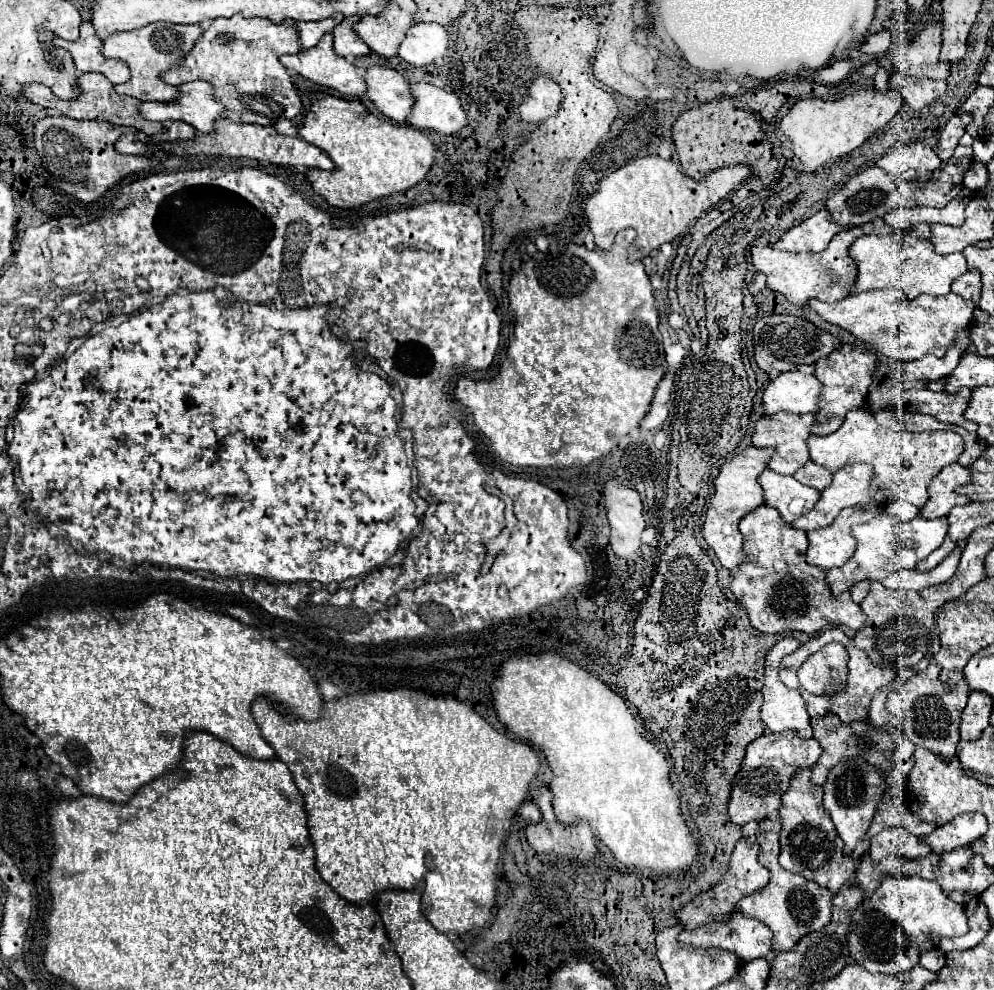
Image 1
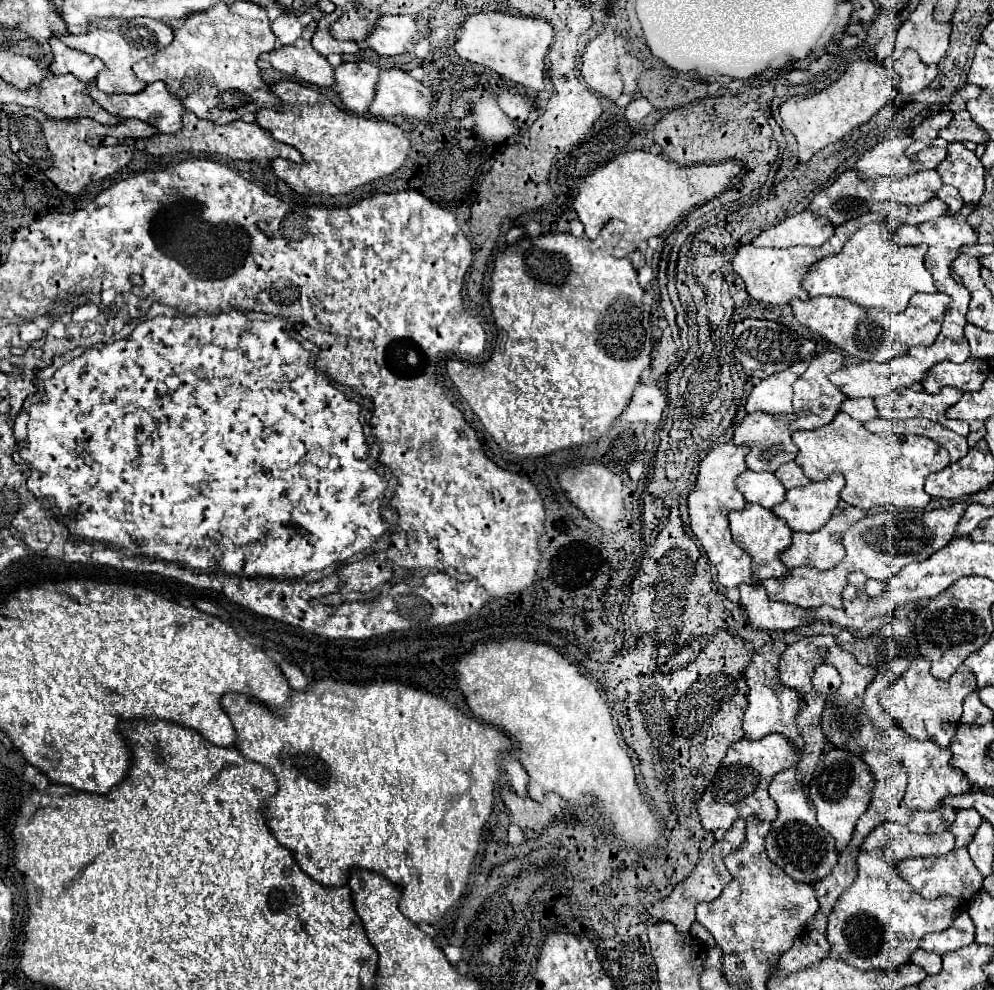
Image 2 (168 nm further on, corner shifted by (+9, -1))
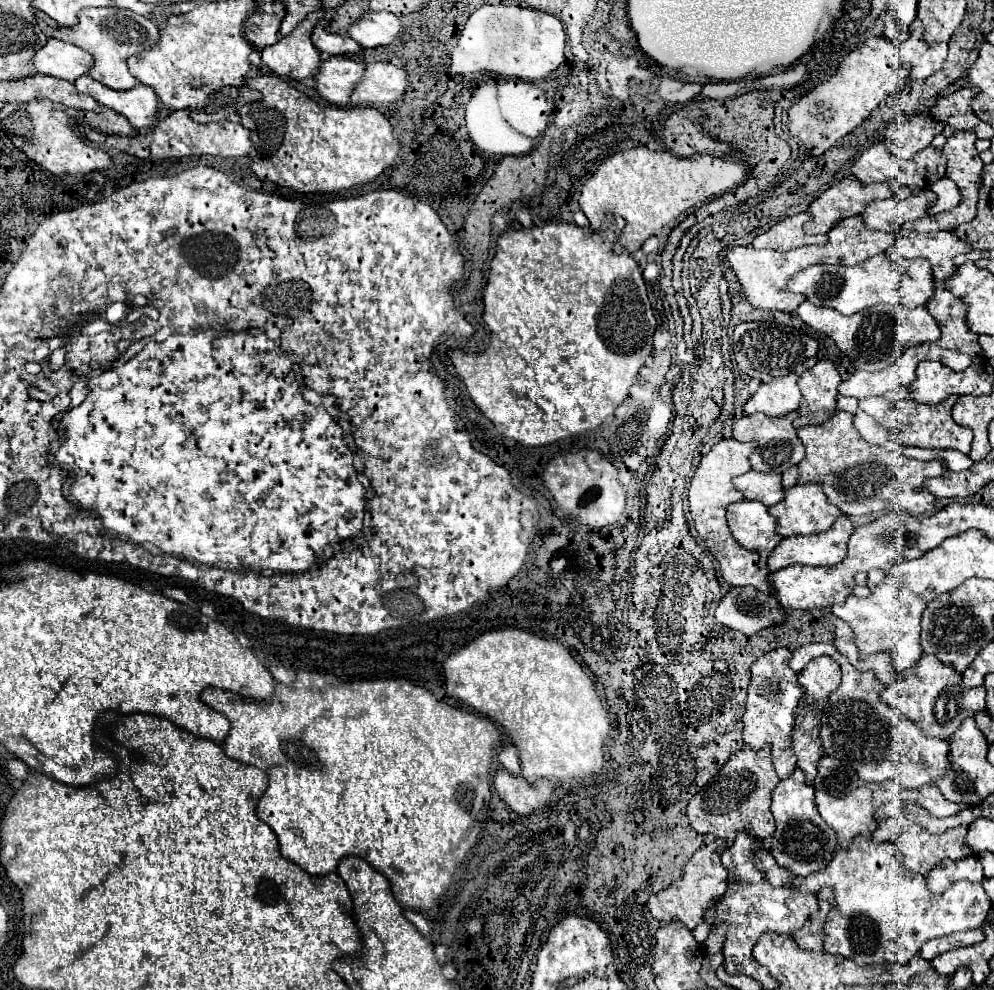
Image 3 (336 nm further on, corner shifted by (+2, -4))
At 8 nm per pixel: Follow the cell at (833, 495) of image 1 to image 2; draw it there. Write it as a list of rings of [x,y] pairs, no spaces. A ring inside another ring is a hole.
[[[832,473],[826,481],[788,489],[786,499],[778,503],[772,511],[778,517],[786,519],[792,531],[818,531],[836,509],[836,503],[840,501],[838,493],[842,487],[844,477],[840,473]]]

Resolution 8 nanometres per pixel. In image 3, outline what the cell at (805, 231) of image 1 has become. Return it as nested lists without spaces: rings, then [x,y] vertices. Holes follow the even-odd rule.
[[[807,212],[785,218],[785,220],[777,222],[775,226],[771,226],[767,232],[759,234],[751,242],[751,246],[753,248],[771,248],[771,250],[793,250],[793,248],[801,248],[807,244],[827,244],[825,234],[817,234],[817,236],[805,234],[803,226],[809,220],[811,220],[811,216]]]

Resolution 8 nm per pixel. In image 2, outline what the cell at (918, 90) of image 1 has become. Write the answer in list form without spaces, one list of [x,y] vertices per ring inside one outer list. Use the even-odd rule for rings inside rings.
[[[904,51],[892,65],[898,79],[898,89],[906,95],[922,91],[934,77],[930,77],[930,65],[924,65],[916,51]]]

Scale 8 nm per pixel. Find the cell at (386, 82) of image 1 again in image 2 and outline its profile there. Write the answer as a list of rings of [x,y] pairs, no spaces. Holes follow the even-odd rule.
[[[340,63],[334,67],[334,91],[340,95],[346,109],[358,115],[368,113],[378,71],[380,69],[372,63]]]

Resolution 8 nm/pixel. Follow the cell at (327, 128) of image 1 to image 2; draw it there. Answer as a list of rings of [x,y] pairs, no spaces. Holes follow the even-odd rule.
[[[278,81],[278,83],[268,85],[268,89],[280,99],[280,107],[260,109],[256,113],[256,123],[262,129],[270,131],[270,135],[274,139],[284,141],[288,145],[294,145],[300,151],[302,163],[294,163],[294,161],[286,161],[286,159],[274,159],[270,163],[274,175],[284,179],[288,183],[288,187],[294,189],[296,193],[300,193],[300,195],[318,195],[318,193],[342,195],[342,193],[350,193],[350,191],[358,189],[360,185],[366,185],[374,179],[380,179],[380,177],[394,173],[406,161],[410,141],[404,137],[404,131],[400,127],[396,127],[394,123],[384,121],[384,119],[350,115],[350,113],[338,109],[326,95],[322,95],[322,93],[310,89],[310,87],[304,87],[300,83],[294,83],[294,81]]]

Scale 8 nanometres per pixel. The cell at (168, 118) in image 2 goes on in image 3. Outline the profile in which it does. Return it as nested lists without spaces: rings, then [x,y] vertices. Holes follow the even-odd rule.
[[[81,76],[75,82],[75,88],[81,94],[93,96],[99,104],[115,110],[117,114],[123,114],[139,132],[149,132],[159,120],[159,98],[155,96],[153,88],[147,88],[143,84],[131,90],[113,90],[93,80],[91,76]]]

